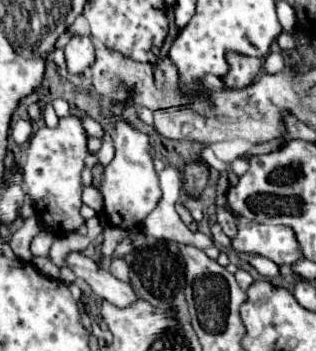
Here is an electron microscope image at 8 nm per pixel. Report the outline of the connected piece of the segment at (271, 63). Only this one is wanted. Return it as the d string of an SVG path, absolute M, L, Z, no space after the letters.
M269 53L267 59L265 59L265 67L263 71L265 73L279 73L279 69L283 69L283 57L279 53Z

